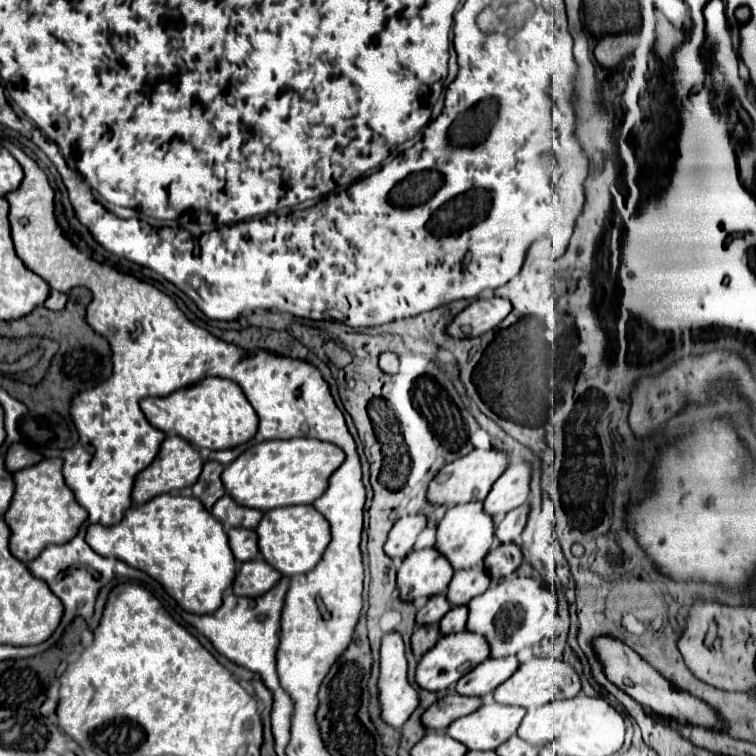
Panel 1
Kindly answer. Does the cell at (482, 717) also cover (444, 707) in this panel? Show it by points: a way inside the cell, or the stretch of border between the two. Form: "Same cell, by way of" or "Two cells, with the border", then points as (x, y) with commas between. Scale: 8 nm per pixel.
Two cells, with the border (444, 731), (455, 720), (475, 712), (484, 701)

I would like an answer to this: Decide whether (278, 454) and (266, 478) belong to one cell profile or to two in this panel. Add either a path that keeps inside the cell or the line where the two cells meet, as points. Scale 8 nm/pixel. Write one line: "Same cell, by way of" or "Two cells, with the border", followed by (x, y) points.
Same cell, by way of (270, 465)

